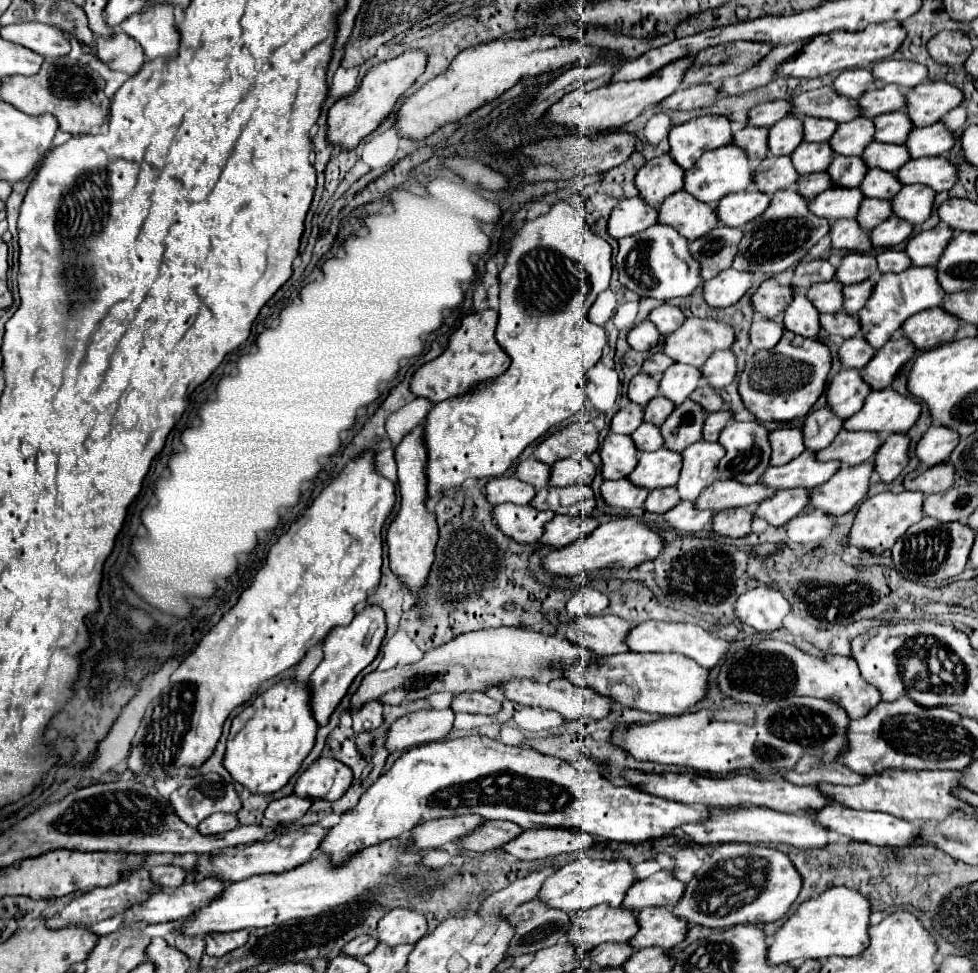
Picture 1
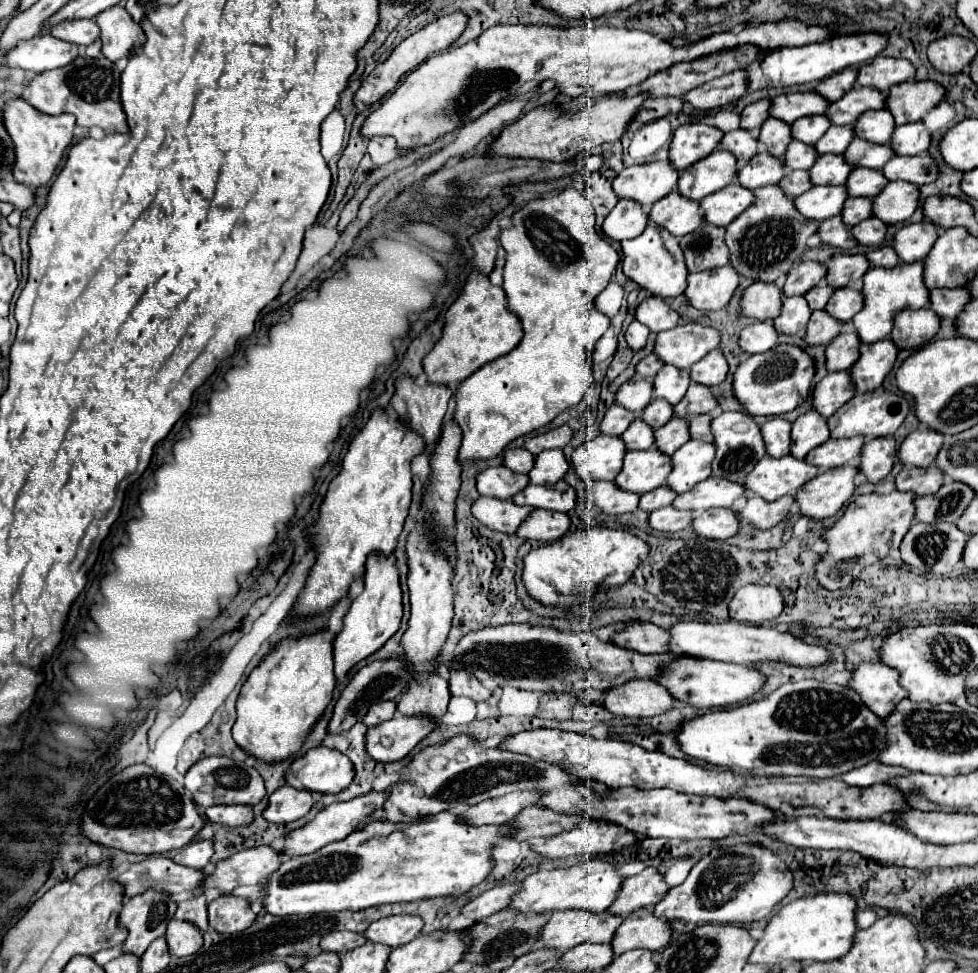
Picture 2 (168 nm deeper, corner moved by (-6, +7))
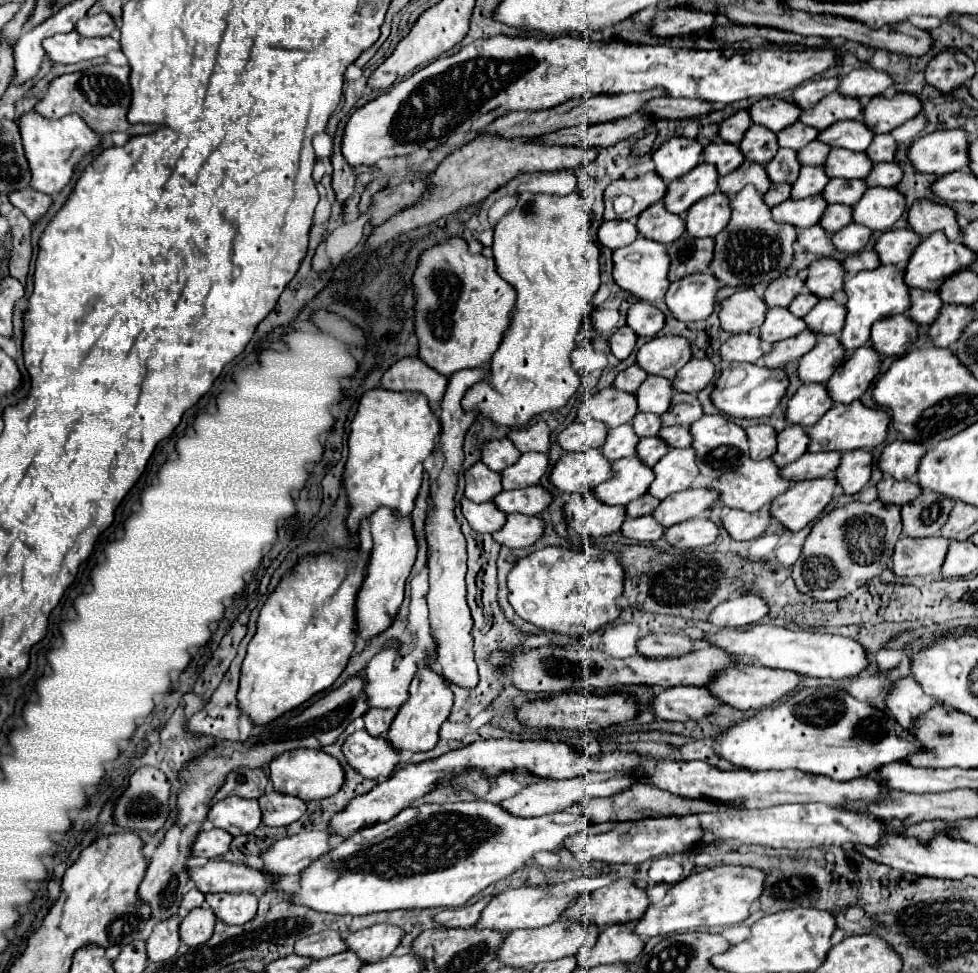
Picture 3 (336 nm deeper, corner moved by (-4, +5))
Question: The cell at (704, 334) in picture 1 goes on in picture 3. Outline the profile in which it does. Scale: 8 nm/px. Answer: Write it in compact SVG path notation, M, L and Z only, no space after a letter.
M657 336L645 342L635 356L635 364L649 376L663 376L667 380L673 380L687 360L691 360L689 342L681 336Z

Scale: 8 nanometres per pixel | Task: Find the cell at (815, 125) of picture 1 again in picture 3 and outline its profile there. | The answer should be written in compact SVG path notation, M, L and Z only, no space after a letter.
M795 122L791 126L787 126L785 130L777 132L777 144L781 148L791 148L791 150L799 150L803 146L807 146L811 140L817 138L817 130L811 126L805 126L803 122Z

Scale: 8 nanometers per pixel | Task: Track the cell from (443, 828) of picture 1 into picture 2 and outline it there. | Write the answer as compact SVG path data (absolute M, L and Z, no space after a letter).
M513 792L501 798L485 800L471 806L465 814L459 816L459 822L471 822L471 826L485 826L485 824L507 824L515 818L517 812L535 804L539 798L537 792Z

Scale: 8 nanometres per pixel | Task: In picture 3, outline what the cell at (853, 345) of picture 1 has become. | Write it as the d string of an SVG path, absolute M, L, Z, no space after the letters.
M817 336L817 344L811 352L799 358L797 376L801 382L817 382L825 384L829 376L833 374L833 368L841 364L845 350L841 348L841 342L837 336Z

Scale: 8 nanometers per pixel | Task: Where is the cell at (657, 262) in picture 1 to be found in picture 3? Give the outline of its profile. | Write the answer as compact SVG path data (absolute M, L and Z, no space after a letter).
M639 236L633 244L623 246L613 250L613 280L615 284L633 294L637 300L645 300L645 302L655 302L655 300L663 300L667 288L669 288L669 280L667 280L667 272L669 272L669 254L667 248L655 240L643 238Z

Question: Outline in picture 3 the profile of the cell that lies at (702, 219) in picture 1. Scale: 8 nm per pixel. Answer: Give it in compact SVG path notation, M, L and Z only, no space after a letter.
M657 202L639 214L637 230L649 240L657 240L659 244L669 246L685 232L685 220L677 214L667 212L663 204Z

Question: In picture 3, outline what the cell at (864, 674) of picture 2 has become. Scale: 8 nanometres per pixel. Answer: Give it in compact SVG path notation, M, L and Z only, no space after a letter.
M901 678L895 682L895 688L885 700L889 714L903 726L913 728L913 722L929 712L929 708L941 704L939 700L933 700L933 696L923 694L921 686L913 678Z

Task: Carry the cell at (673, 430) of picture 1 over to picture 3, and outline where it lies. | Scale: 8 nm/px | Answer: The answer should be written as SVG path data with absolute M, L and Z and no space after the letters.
M649 436L649 438L641 438L637 444L637 456L641 458L643 464L647 464L649 468L653 468L665 454L667 454L667 444L663 440L659 440L659 436Z

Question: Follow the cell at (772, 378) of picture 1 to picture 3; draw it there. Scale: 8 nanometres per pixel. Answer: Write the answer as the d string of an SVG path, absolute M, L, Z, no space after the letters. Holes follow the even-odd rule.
M735 364L729 366L721 372L721 376L715 380L715 388L711 392L711 402L725 412L727 416L733 418L761 418L761 416L769 416L777 404L781 402L785 390L787 390L787 376L783 374L783 370L771 370L759 364ZM731 370L741 370L741 378L733 378Z

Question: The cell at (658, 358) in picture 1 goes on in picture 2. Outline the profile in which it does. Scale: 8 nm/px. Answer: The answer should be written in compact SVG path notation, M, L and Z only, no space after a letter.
M649 354L649 356L645 356L645 358L637 364L637 374L643 376L643 378L647 378L647 380L653 380L655 374L657 374L663 366L665 366L665 364L661 364L659 358L655 358L655 354Z

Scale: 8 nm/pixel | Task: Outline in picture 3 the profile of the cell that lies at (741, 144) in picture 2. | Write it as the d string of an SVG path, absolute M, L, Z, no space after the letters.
M713 142L703 148L703 162L709 162L717 168L721 176L733 172L735 168L741 166L743 154L735 144L725 144L725 142Z

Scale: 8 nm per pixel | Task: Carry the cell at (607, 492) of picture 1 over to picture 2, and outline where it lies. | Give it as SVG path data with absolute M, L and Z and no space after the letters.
M593 482L587 496L593 506L607 514L625 514L639 506L639 494L627 494L625 490L619 490L615 482Z

